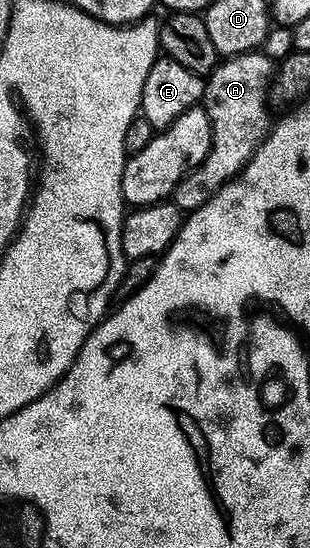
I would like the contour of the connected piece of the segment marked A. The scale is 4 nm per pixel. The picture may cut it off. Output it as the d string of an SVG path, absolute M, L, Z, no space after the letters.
M262 50L246 52L240 56L220 59L215 68L205 76L201 107L211 119L211 149L201 162L171 192L170 203L175 204L184 214L196 212L221 186L242 172L251 161L257 146L267 137L273 124L269 111L267 92L270 90L272 76L277 71L276 61L269 59Z

